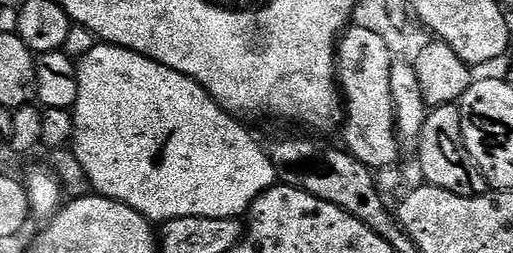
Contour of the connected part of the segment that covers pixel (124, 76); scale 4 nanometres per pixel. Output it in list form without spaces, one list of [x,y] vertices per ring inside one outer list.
[[[111,43],[95,45],[87,55],[80,59],[78,69],[78,96],[72,108],[74,117],[74,137],[72,150],[74,156],[84,165],[84,173],[88,173],[91,188],[105,199],[115,199],[140,213],[150,220],[151,224],[161,225],[173,219],[184,217],[220,217],[221,219],[236,219],[245,216],[250,206],[260,198],[268,188],[279,182],[278,171],[270,160],[269,154],[256,140],[250,136],[250,131],[245,127],[245,122],[239,121],[208,94],[208,92],[192,77],[184,73],[176,73],[176,69],[168,69],[168,65],[160,65],[148,57],[123,47],[114,47]]]

